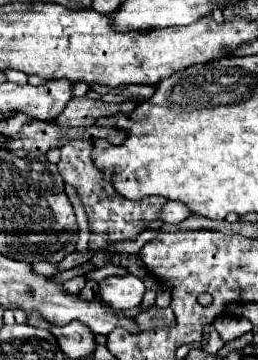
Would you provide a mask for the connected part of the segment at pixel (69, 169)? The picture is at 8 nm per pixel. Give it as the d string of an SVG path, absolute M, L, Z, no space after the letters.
M73 140L73 142L65 144L61 148L61 160L59 160L57 168L59 168L59 174L63 176L65 184L71 184L79 192L79 198L89 216L89 228L91 228L89 250L101 250L111 242L135 238L137 234L141 234L145 230L145 226L149 222L159 218L159 210L165 200L159 196L149 196L139 202L133 202L133 200L119 196L115 192L113 184L107 182L103 178L103 172L97 170L95 164L91 162L91 142L89 140Z

